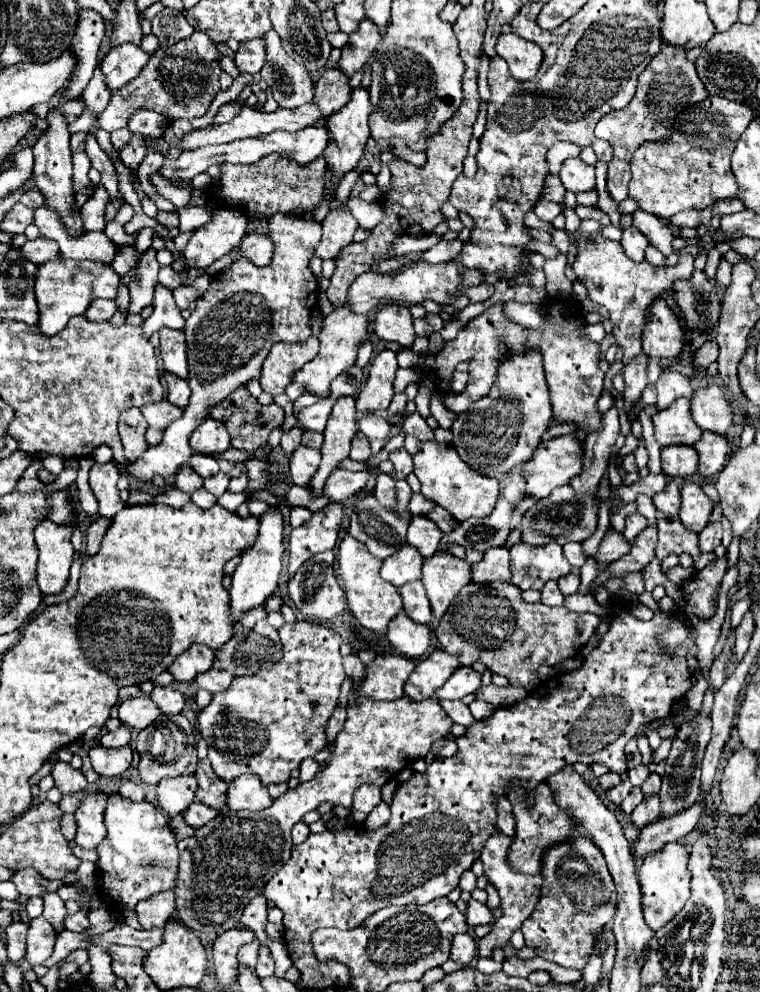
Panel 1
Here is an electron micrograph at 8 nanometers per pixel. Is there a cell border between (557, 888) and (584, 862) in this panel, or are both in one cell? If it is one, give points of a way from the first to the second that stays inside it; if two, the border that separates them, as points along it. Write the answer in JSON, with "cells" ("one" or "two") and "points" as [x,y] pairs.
{"cells":"one","points":[[578,865]]}

